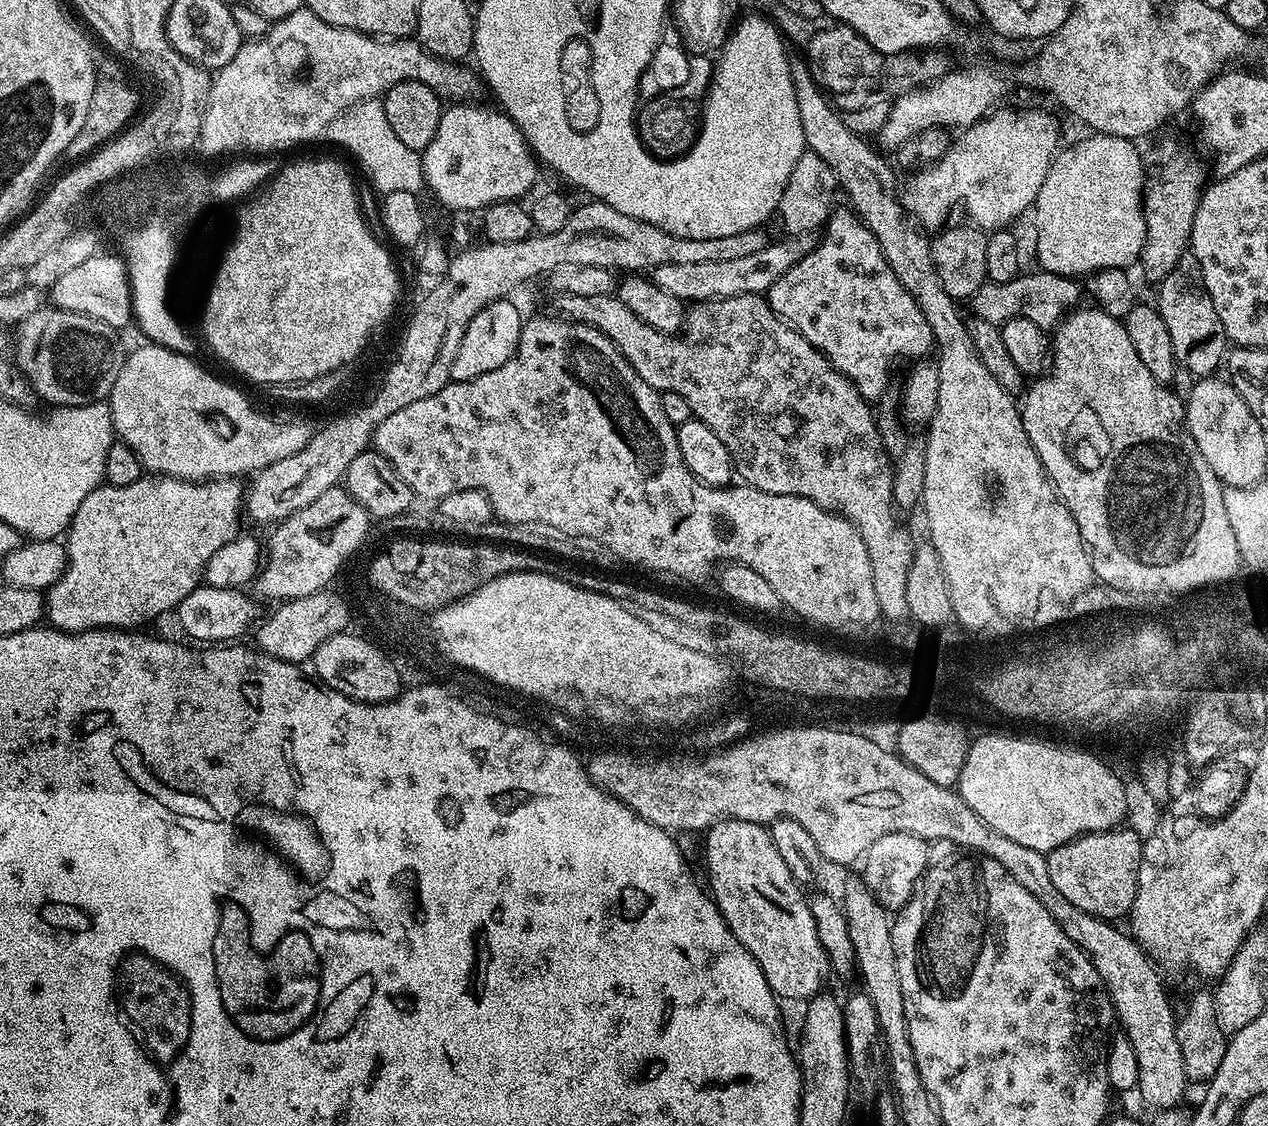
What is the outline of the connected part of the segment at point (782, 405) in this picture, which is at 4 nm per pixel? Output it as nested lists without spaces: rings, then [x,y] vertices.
[[[616,294],[611,296],[561,295],[559,300],[560,309],[558,309],[558,312],[561,317],[575,320],[578,324],[591,324],[606,338],[610,338],[610,342],[614,342],[616,349],[622,353],[626,362],[630,362],[630,366],[638,374],[638,378],[642,378],[642,382],[646,382],[659,393],[673,392],[674,394],[682,394],[682,398],[686,398],[686,403],[690,406],[693,417],[706,422],[706,426],[710,426],[710,430],[714,430],[714,434],[718,434],[718,438],[725,444],[726,450],[730,450],[735,475],[739,479],[741,476],[744,479],[741,481],[745,485],[770,494],[797,496],[798,498],[812,500],[826,511],[838,512],[849,520],[858,530],[858,534],[862,534],[862,542],[866,542],[866,550],[870,558],[870,570],[874,574],[874,594],[878,594],[881,617],[885,621],[888,619],[888,622],[904,622],[909,619],[908,579],[910,578],[914,543],[912,544],[911,534],[900,525],[900,520],[896,517],[898,509],[892,499],[894,464],[884,449],[884,443],[876,425],[876,412],[873,405],[865,400],[864,395],[854,386],[854,382],[850,382],[837,368],[832,366],[832,362],[827,356],[823,356],[814,346],[810,346],[810,342],[806,342],[806,338],[802,338],[802,334],[795,332],[787,322],[782,320],[780,315],[768,305],[768,301],[763,295],[742,294],[734,298],[701,300],[693,303],[687,309],[683,325],[678,334],[654,330],[652,326],[642,322],[638,318],[638,314],[634,314],[634,310],[630,310],[630,306],[626,306],[620,301],[619,295]]]

